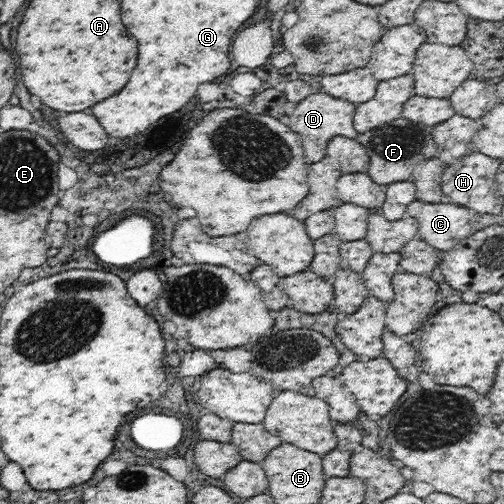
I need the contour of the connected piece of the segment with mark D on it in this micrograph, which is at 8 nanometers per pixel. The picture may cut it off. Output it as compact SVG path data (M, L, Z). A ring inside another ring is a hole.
M322 92L312 94L290 106L288 126L302 139L304 158L309 165L320 162L325 157L331 138L343 136L355 139L358 136L359 132L353 127L353 116L357 105Z

